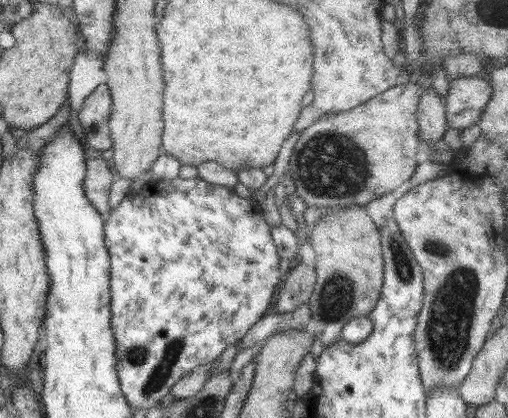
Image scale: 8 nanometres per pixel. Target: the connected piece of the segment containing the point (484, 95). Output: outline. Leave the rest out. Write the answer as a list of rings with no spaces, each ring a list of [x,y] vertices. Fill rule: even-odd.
[[[484,75],[461,76],[450,80],[448,95],[443,98],[449,126],[464,130],[478,124],[491,94],[492,88]]]

